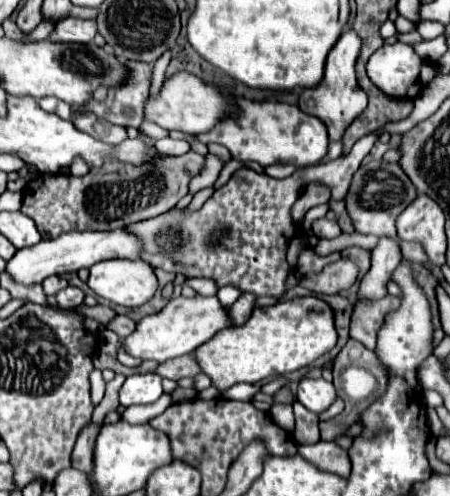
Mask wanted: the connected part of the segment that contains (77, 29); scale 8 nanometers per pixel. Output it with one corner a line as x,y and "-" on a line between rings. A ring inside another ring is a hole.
62,19
54,25
54,31
50,33
50,41
54,43
90,43
96,35
96,21
84,21
84,19

